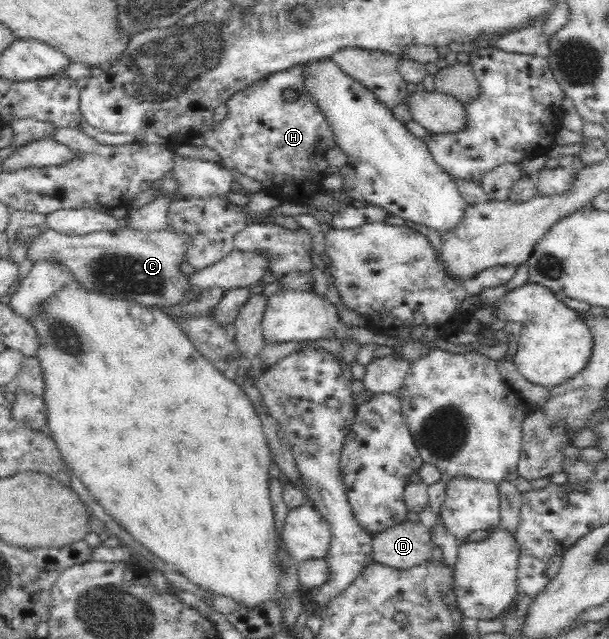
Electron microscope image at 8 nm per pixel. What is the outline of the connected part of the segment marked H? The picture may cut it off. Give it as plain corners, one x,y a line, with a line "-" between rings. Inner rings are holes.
300,63
286,71
267,75
266,78
244,87
243,90
236,91
224,102
227,109
226,117
202,135
204,145
216,152
220,157
218,163
228,171
232,171
235,175
248,175
259,181
263,191
276,195
280,203
288,202
296,205
308,203
314,195
321,192
323,173
330,166
327,162
327,151
337,145
329,121
302,83
305,79
304,71
305,64
-
283,89
297,89
299,93
297,100
292,103
286,102
282,97

